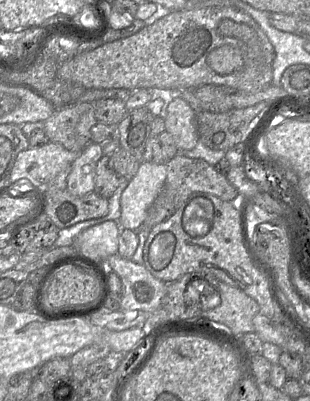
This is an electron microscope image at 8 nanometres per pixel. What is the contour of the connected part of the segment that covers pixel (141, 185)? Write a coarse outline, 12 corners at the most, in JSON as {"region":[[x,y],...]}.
{"region":[[141,161],[120,198],[122,228],[139,230],[167,177]]}

